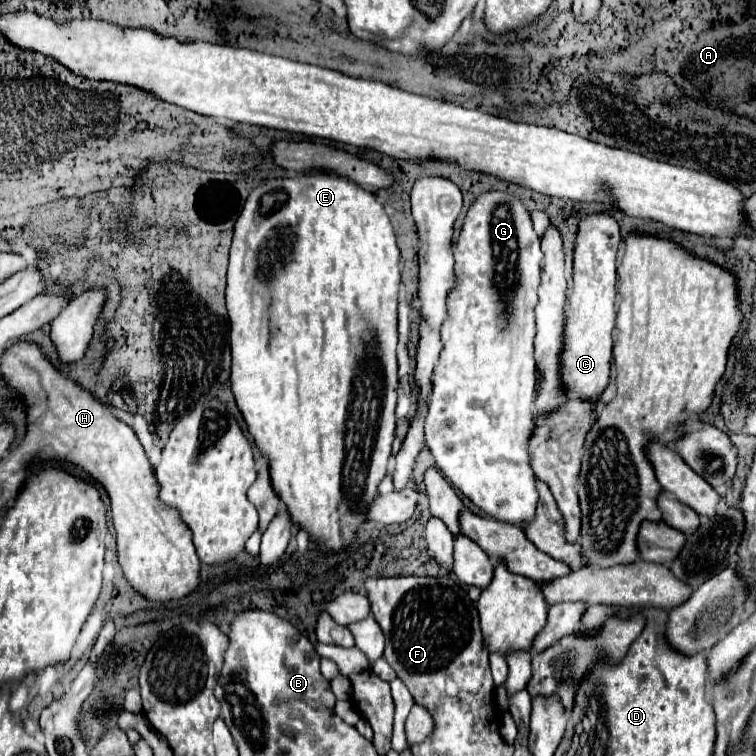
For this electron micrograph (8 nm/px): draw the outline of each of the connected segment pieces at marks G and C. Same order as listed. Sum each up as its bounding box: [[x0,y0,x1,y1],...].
[[426,192,540,526],[562,214,620,400]]

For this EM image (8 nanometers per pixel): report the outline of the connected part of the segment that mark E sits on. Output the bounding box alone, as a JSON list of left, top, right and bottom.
[226,174,400,554]

